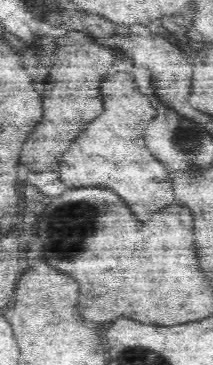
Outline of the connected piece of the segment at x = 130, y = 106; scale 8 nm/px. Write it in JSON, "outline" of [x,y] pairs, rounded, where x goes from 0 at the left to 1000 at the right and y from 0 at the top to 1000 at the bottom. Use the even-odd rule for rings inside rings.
{"outline":[[[465,225],[484,296],[469,318],[432,329],[394,362],[329,395],[300,438],[277,449],[286,499],[305,515],[385,510],[507,510],[563,537],[657,603],[704,603],[779,559],[817,553],[798,504],[798,455],[751,444],[676,395],[667,356],[723,323],[728,301],[681,258],[657,258],[629,225]]]}

